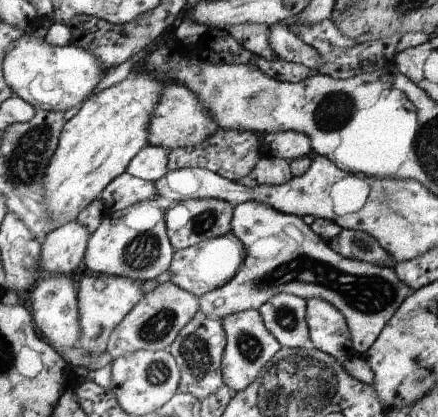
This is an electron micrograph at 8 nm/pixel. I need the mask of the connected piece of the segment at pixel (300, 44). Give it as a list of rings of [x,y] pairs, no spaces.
[[[288,23],[273,25],[269,40],[281,59],[304,64],[312,70],[313,75],[319,74],[319,68],[325,64],[325,58],[321,56],[321,52],[297,36]]]

